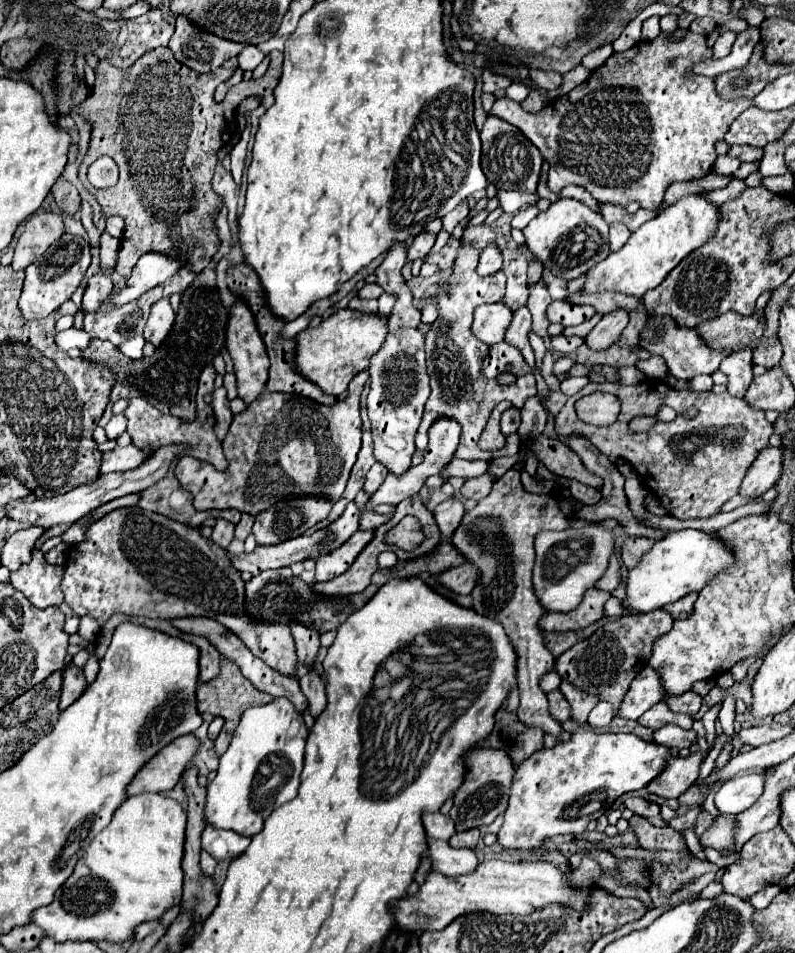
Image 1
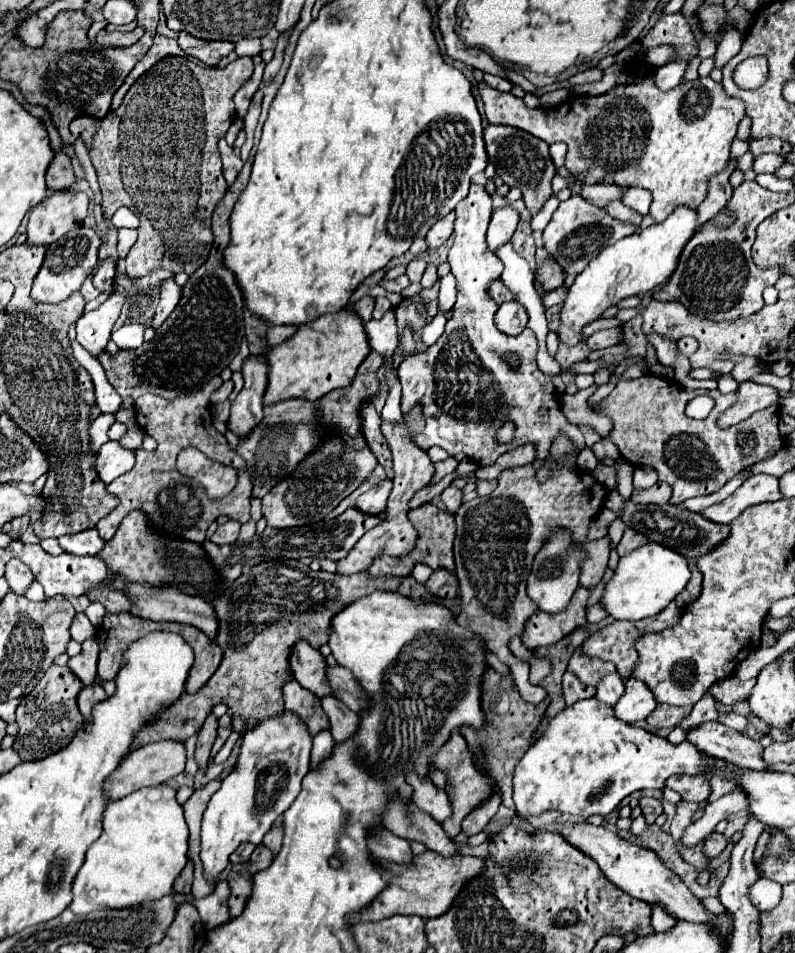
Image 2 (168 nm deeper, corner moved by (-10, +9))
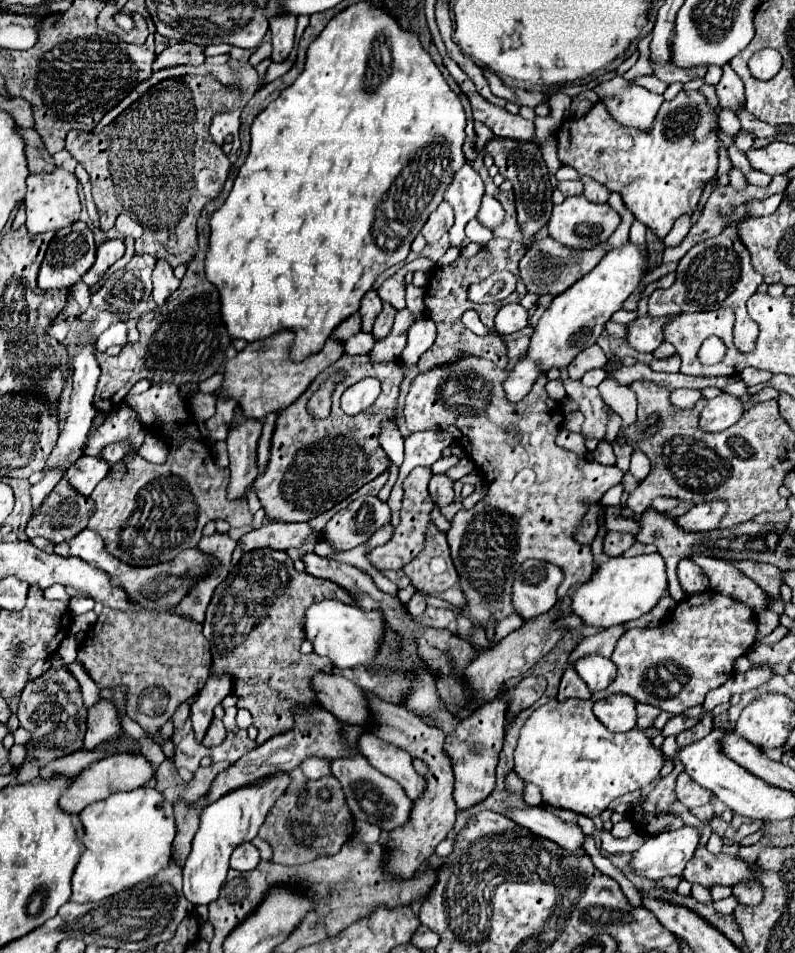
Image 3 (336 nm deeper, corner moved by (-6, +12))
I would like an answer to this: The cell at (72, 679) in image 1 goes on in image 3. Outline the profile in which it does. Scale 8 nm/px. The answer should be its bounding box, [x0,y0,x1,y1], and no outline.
[85,698,121,750]

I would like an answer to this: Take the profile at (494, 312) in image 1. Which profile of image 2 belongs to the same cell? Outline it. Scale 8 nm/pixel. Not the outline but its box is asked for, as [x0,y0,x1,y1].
[495,301,527,335]

